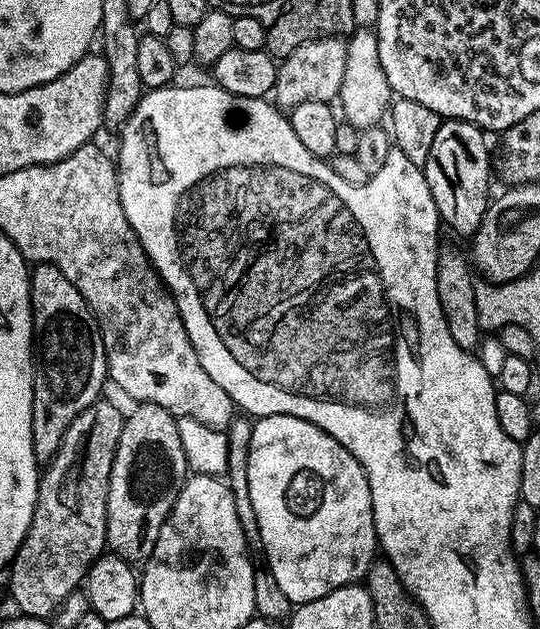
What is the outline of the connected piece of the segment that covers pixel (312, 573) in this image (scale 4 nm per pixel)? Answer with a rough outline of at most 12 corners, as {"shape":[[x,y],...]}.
{"shape":[[292,415],[254,420],[249,501],[293,605],[377,555],[353,453]]}

